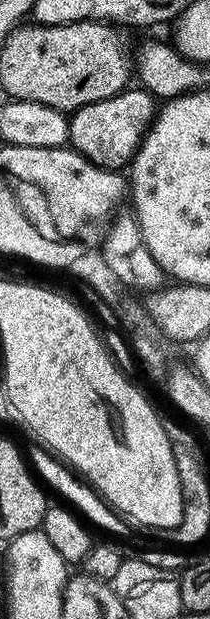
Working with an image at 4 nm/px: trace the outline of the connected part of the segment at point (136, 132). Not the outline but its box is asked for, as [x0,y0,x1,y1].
[67,88,157,171]

